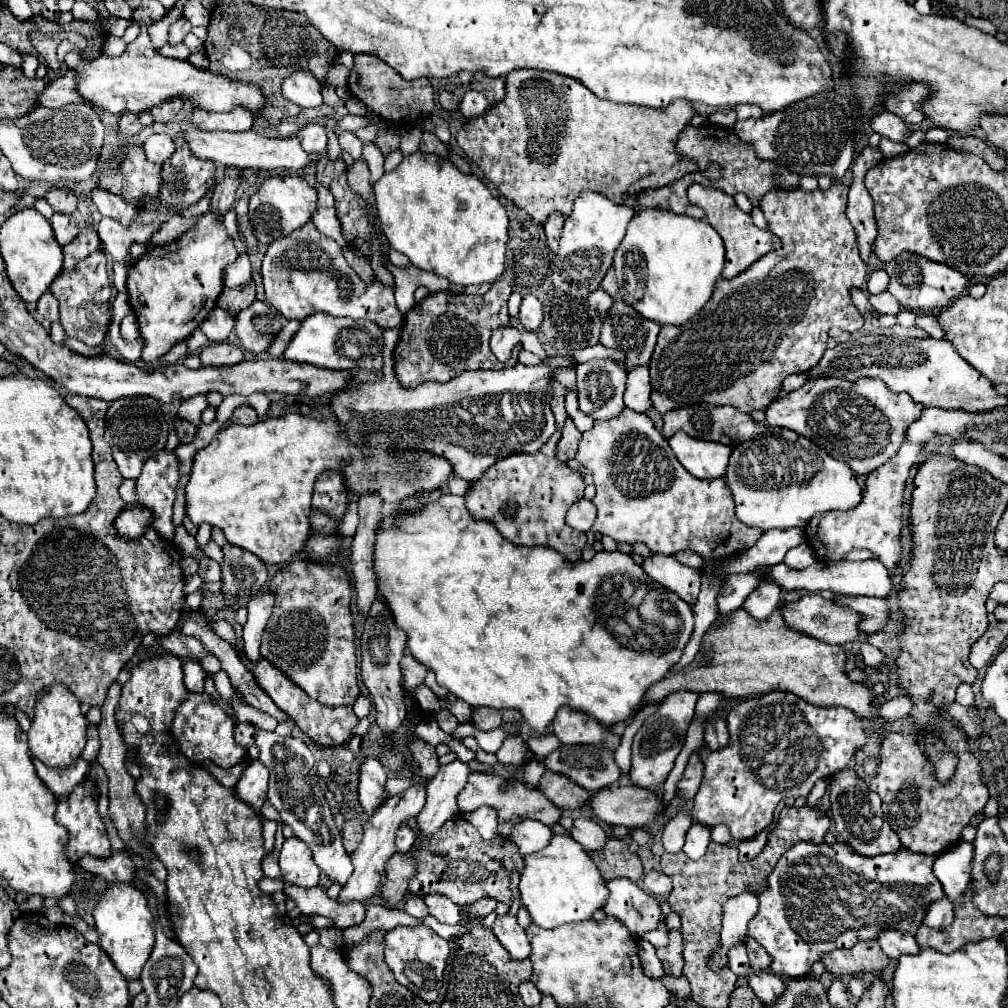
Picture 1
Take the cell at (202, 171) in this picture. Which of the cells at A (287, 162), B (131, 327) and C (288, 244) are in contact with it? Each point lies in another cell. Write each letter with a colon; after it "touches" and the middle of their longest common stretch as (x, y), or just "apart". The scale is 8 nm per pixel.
A: touches (194, 153)
B: apart
C: apart

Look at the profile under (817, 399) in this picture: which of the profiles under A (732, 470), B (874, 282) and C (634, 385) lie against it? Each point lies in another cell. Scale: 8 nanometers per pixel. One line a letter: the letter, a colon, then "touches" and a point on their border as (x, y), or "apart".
A: touches (818, 446)
B: apart
C: apart

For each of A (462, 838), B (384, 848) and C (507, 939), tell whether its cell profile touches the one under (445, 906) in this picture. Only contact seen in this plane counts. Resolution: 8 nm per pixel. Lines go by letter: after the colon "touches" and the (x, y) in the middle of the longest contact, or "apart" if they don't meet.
A: touches (445, 897)
B: apart
C: apart

